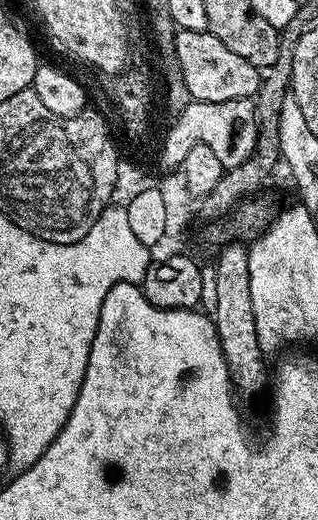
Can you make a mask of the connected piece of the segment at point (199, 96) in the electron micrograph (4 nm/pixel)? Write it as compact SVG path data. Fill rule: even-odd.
M178 30L175 36L176 59L188 92L196 102L223 102L224 100L253 99L257 95L263 75L257 66L236 56L221 40L209 32Z

